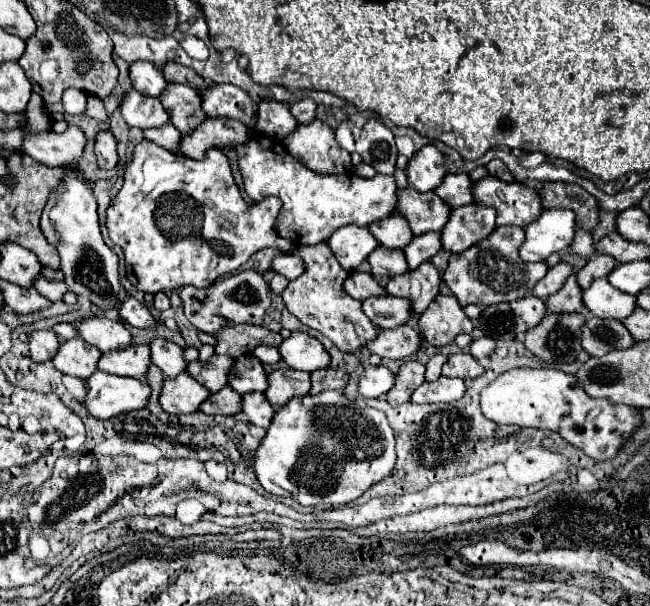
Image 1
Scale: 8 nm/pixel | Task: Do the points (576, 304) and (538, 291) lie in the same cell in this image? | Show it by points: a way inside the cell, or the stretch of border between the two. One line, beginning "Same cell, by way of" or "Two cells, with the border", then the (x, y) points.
Two cells, with the border (544, 300), (557, 293), (564, 286), (567, 277), (575, 273)

